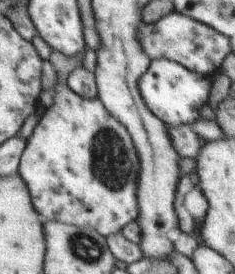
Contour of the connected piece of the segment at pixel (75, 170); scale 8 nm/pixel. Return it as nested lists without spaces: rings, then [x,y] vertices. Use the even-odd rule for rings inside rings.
[[[62,79],[55,83],[52,94],[53,105],[45,109],[32,135],[26,140],[18,166],[18,174],[29,189],[33,207],[44,221],[90,227],[103,237],[122,233],[125,225],[136,221],[139,207],[137,203],[139,155],[137,149],[133,147],[129,131],[103,107],[98,97],[85,99],[77,95]]]

